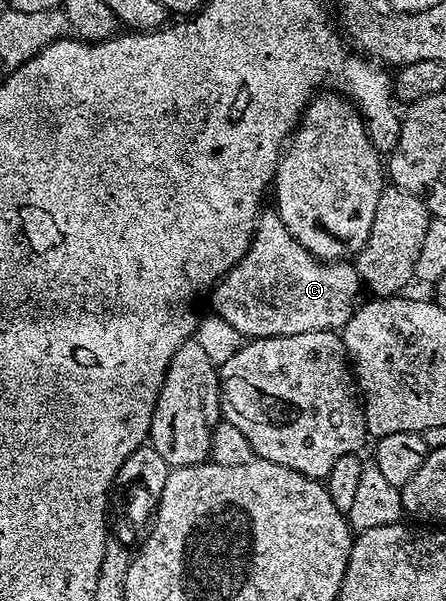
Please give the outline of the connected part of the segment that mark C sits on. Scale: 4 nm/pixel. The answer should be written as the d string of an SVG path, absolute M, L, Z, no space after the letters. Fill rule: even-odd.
M268 208L256 219L256 231L252 234L252 248L246 252L246 256L242 256L242 260L238 260L238 264L234 268L230 268L230 272L225 274L221 281L212 287L210 291L212 308L210 310L213 315L226 321L230 324L230 327L237 330L240 336L248 340L254 338L273 338L274 336L298 336L298 332L322 332L323 330L340 332L343 331L344 326L350 320L350 316L356 310L358 305L356 297L359 294L362 294L362 283L356 267L351 261L326 262L316 258L309 250L302 248L302 244L298 244L298 240L294 240L294 236L290 236L286 224L282 224L280 215L276 213L275 209Z

